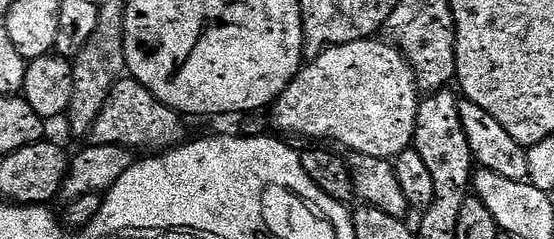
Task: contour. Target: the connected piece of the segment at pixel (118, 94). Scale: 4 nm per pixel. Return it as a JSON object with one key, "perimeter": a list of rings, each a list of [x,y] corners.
{"perimeter":[[[121,77],[112,86],[112,90],[105,101],[105,105],[98,113],[97,119],[94,120],[90,130],[91,138],[97,144],[106,147],[122,147],[133,149],[132,147],[156,147],[152,149],[171,149],[185,142],[184,123],[180,112],[167,107],[162,101],[158,101],[152,94],[147,91],[142,84],[131,77]]]}

